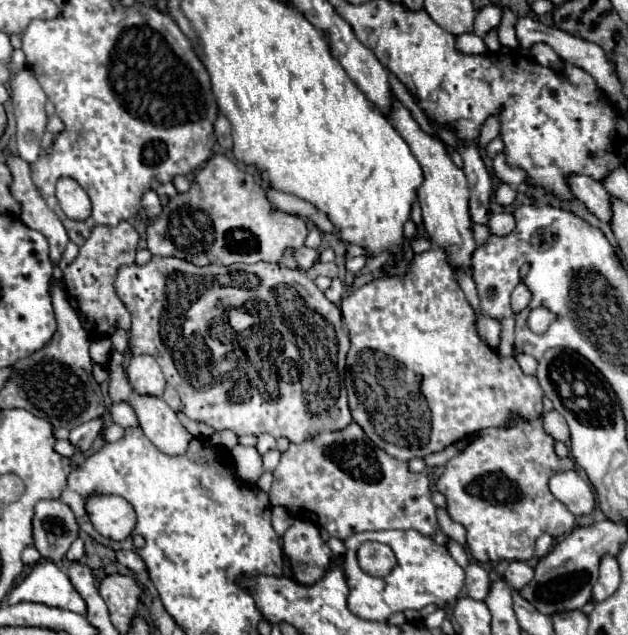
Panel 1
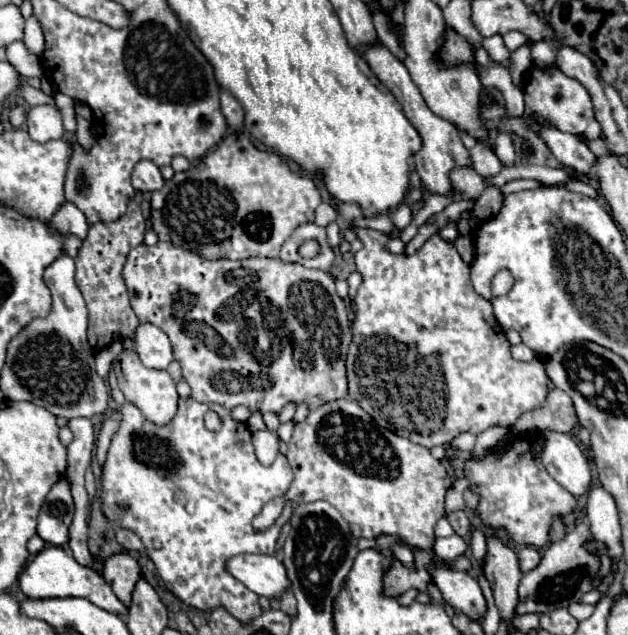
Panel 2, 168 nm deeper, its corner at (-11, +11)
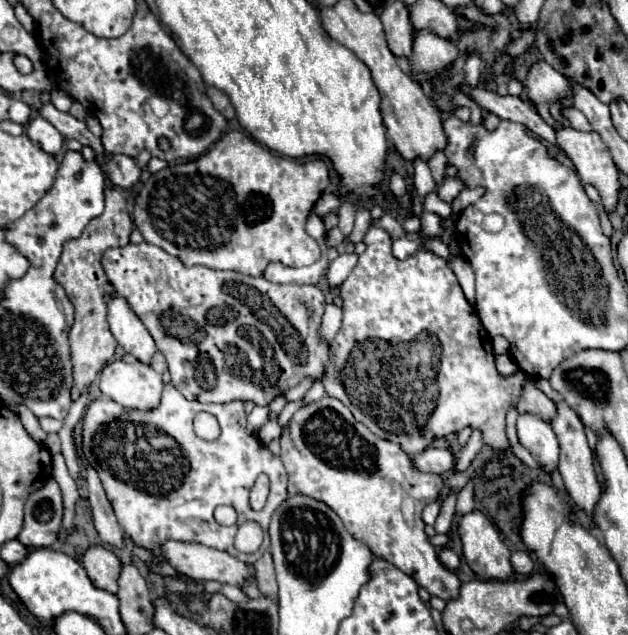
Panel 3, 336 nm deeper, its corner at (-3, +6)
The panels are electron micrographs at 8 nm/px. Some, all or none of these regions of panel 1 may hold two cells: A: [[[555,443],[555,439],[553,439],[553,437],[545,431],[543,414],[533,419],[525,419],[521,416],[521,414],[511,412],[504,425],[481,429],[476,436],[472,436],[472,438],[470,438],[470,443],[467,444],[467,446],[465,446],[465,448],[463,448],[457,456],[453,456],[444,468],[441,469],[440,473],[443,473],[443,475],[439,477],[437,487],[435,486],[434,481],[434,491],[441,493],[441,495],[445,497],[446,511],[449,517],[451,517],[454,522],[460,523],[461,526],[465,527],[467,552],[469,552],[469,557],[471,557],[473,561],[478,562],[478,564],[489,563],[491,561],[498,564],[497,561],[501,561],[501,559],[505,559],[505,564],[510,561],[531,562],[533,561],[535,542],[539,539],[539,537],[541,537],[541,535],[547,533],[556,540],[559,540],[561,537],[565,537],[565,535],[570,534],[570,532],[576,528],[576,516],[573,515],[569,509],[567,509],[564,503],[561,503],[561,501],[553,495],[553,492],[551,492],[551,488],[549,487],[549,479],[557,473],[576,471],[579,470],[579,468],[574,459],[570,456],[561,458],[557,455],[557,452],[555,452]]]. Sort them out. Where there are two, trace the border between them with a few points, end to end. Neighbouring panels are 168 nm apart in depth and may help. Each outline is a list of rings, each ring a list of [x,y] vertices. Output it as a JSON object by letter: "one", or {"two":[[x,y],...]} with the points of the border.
{"A":"one"}

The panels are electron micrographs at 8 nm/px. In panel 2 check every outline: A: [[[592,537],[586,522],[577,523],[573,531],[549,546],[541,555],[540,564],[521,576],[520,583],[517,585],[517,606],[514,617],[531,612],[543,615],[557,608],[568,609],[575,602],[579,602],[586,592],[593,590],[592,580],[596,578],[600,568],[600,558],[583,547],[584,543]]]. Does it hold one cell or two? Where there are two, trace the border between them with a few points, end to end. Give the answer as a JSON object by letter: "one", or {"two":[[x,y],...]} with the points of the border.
{"A":"one"}

